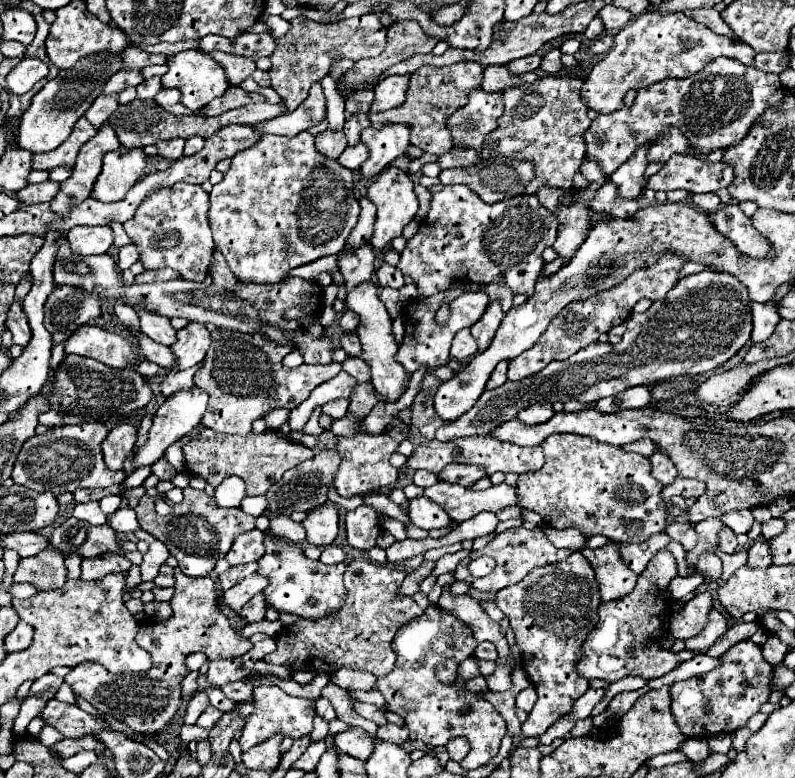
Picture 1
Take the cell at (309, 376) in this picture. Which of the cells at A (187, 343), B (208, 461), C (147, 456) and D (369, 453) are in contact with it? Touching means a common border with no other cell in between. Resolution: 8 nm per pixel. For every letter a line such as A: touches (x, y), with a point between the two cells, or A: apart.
A: touches (208, 348)
B: touches (225, 433)
C: touches (206, 402)
D: apart

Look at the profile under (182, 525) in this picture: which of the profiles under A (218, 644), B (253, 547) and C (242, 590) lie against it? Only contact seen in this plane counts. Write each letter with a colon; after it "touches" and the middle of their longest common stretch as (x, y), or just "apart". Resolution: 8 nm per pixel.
A: touches (192, 576)
B: touches (238, 536)
C: apart

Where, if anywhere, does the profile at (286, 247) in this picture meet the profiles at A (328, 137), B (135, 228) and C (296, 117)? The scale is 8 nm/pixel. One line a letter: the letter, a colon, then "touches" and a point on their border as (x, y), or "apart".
A: touches (322, 153)
B: touches (208, 222)
C: touches (284, 135)

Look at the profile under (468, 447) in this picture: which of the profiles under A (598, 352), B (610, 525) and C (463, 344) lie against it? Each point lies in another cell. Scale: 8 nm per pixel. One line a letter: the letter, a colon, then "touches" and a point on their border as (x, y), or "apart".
A: touches (460, 437)
B: touches (541, 467)
C: apart

